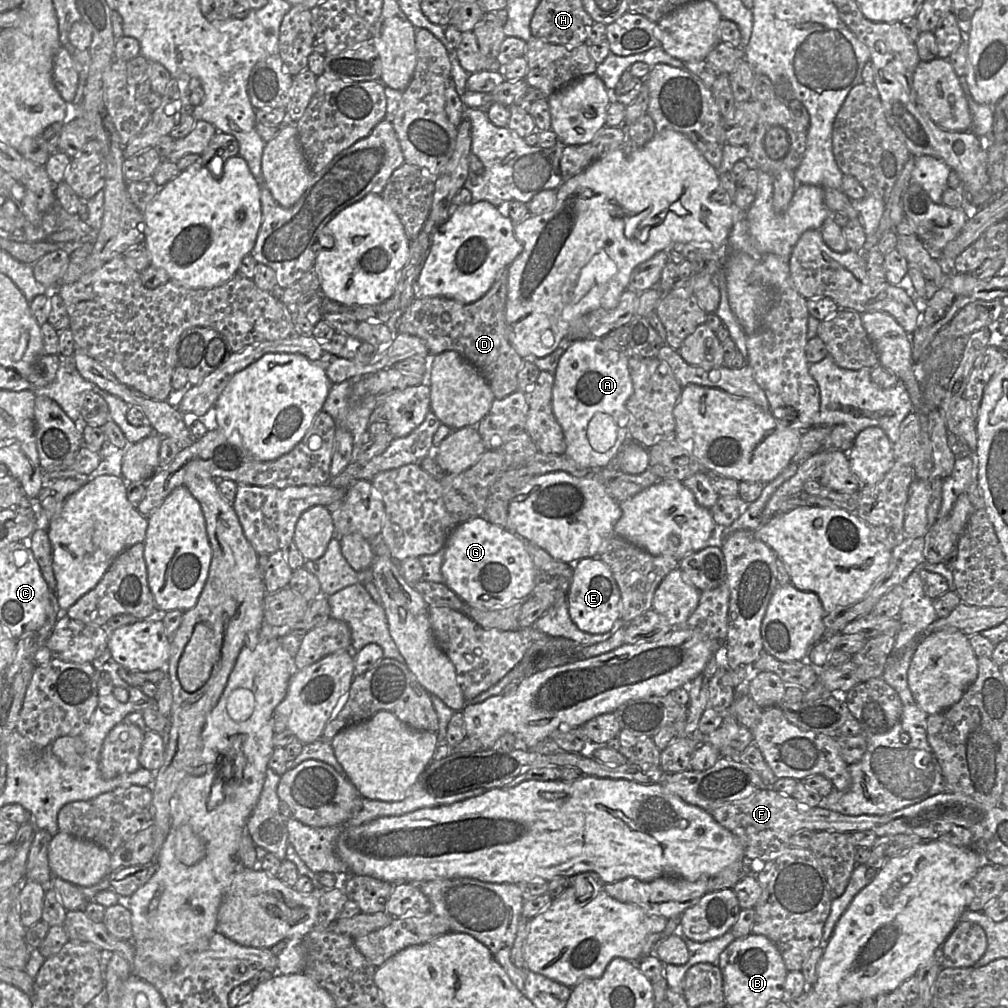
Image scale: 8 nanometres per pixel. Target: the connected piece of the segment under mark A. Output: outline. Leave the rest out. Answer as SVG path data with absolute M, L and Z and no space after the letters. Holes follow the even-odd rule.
M606 335L598 339L578 339L567 343L554 374L552 389L552 409L564 434L565 455L586 469L602 469L611 465L613 458L629 439L627 402L632 393L627 355L613 338ZM596 413L610 415L617 426L616 442L604 453L595 451L587 437L589 421Z

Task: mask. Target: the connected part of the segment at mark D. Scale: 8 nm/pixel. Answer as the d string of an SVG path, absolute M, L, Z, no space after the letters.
M508 267L497 276L488 292L479 300L465 304L443 297L415 298L399 317L396 329L421 338L429 355L456 351L475 366L489 383L494 397L502 399L518 390L518 372L524 359L509 342L505 319Z

